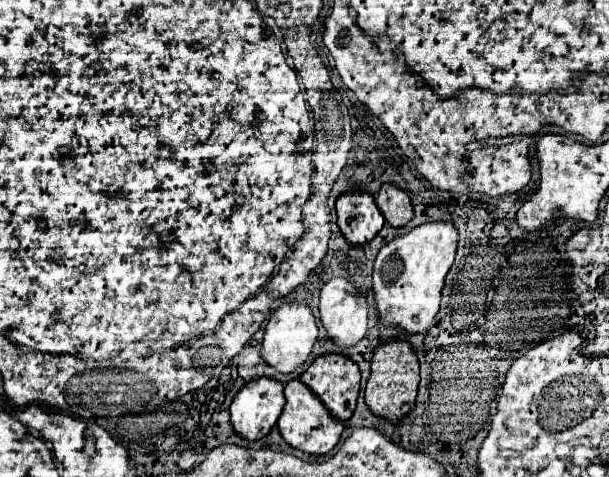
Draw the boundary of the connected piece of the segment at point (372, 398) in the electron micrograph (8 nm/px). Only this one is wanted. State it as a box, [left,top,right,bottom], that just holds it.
[366,342,418,422]

